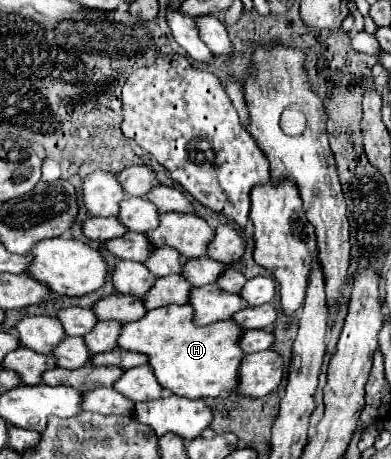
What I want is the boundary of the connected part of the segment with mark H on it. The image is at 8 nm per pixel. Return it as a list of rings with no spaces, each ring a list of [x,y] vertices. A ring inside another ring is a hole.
[[[163,306],[149,310],[145,318],[129,322],[123,326],[119,336],[119,346],[125,350],[141,352],[149,356],[149,364],[159,380],[159,384],[165,390],[171,390],[173,394],[185,396],[185,398],[217,398],[225,390],[233,390],[239,384],[239,366],[245,356],[245,352],[239,346],[239,338],[243,334],[243,328],[237,322],[215,322],[209,326],[197,326],[193,322],[193,306]]]

